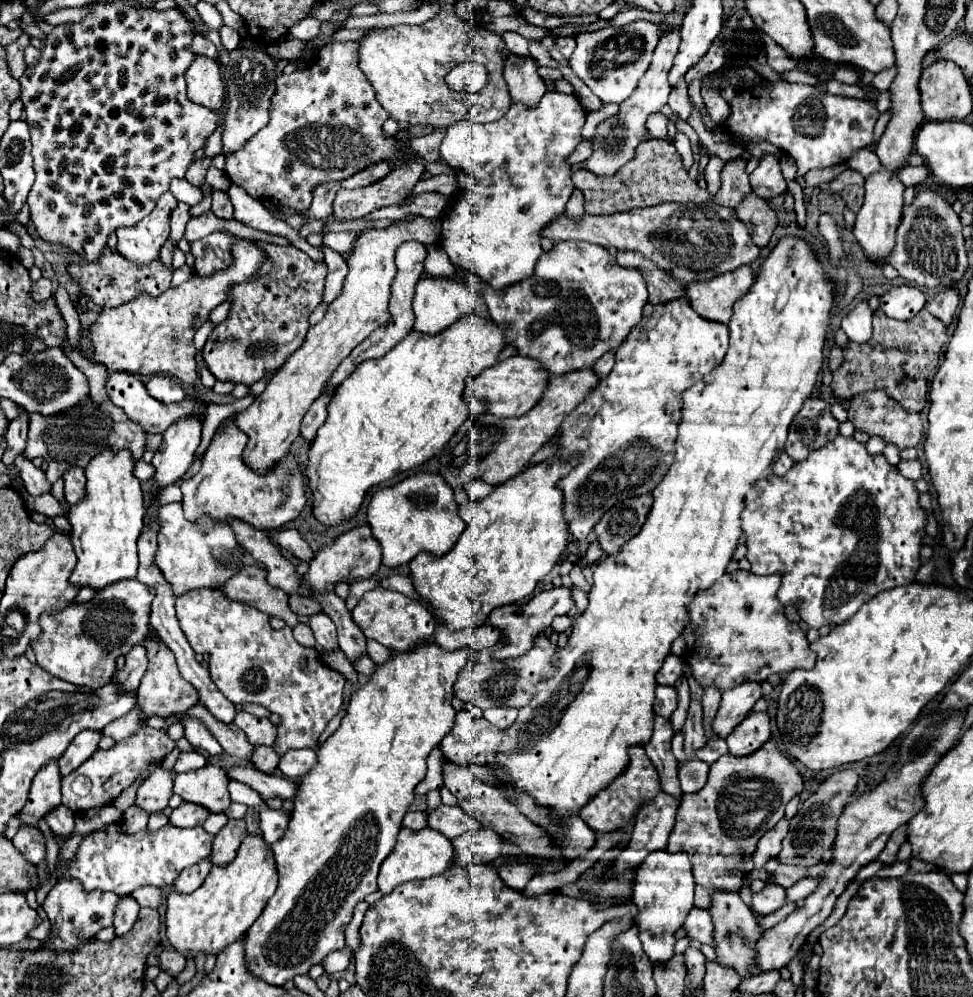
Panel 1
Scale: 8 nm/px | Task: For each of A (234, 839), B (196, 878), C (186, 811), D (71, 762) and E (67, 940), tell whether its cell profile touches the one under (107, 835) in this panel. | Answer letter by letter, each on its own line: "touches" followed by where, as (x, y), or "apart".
A: touches (212, 845)
B: touches (189, 866)
C: touches (184, 827)
D: apart
E: touches (91, 891)

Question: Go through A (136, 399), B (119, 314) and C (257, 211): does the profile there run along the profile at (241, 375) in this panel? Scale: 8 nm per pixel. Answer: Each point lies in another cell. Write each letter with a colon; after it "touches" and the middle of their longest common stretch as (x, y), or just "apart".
A: apart
B: touches (240, 284)
C: touches (307, 254)

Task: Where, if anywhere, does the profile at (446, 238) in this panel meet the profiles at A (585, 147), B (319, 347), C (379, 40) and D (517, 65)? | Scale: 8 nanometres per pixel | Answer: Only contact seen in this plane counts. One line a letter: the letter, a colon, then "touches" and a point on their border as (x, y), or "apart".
A: touches (571, 154)
B: touches (441, 229)
C: touches (481, 122)
D: touches (528, 104)

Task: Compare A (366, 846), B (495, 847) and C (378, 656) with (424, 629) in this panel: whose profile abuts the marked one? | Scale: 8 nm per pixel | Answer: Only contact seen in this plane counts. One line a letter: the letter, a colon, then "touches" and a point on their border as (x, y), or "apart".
A: touches (411, 647)
B: apart
C: touches (379, 642)

